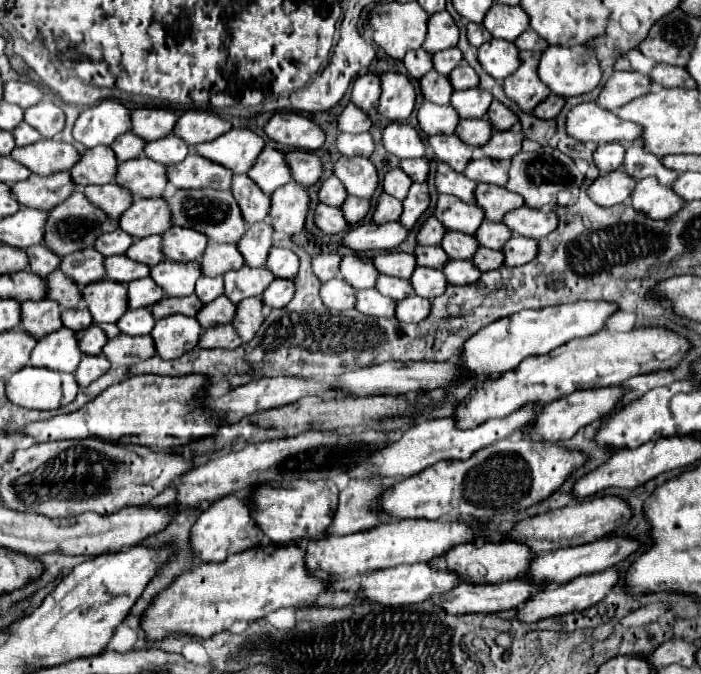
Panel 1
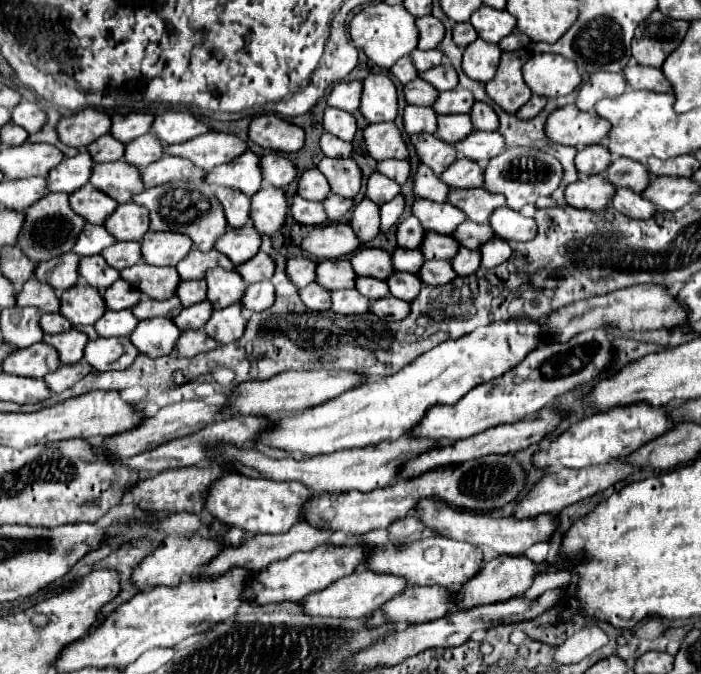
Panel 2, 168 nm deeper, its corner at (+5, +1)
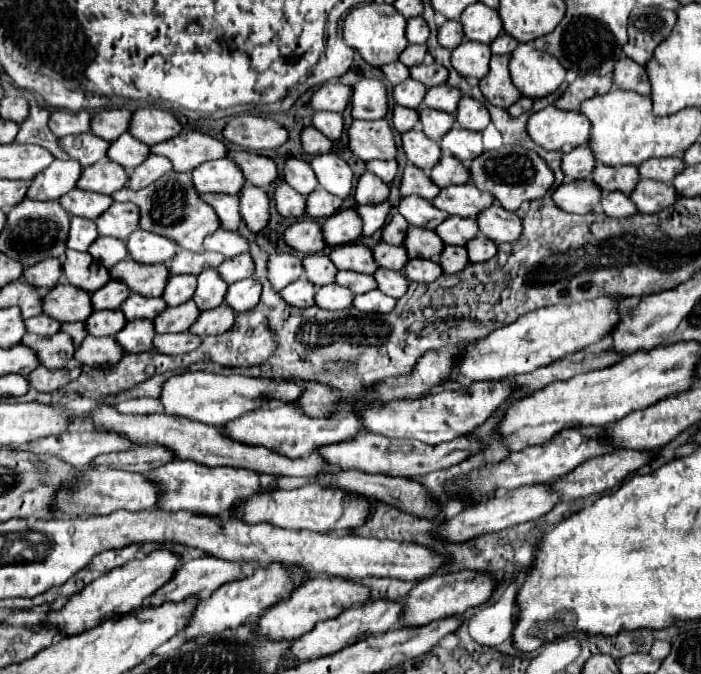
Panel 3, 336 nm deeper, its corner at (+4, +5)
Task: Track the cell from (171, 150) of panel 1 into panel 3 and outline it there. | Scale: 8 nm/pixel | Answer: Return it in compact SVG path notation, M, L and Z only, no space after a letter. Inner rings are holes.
M122 133L114 143L110 143L110 151L106 151L108 159L124 167L126 173L138 167L148 157L148 153L150 153L148 145L140 143L130 133Z

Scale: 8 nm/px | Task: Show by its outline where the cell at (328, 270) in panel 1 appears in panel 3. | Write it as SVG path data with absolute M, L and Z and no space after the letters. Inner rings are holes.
M276 253L268 257L268 281L274 291L284 289L288 283L302 277L302 259L290 253Z

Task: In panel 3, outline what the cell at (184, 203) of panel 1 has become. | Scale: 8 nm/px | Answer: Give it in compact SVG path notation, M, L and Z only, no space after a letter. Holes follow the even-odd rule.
M170 171L140 191L122 187L120 191L112 195L112 199L118 203L124 203L124 201L136 203L136 207L140 209L140 229L162 235L186 251L204 251L202 249L204 237L214 233L220 227L218 215L200 199L196 189L192 187L190 175L186 173Z

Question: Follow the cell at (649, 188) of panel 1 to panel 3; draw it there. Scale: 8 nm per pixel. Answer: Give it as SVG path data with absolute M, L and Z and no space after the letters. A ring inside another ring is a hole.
M604 191L602 193L602 201L600 201L604 213L608 217L620 219L620 217L630 217L636 213L634 203L628 199L628 195L622 195L618 191Z

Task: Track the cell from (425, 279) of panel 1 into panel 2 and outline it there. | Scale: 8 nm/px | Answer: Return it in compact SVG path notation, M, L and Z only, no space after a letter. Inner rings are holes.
M395 271L389 279L389 291L393 297L399 297L403 301L413 301L419 291L421 291L421 279L417 279L417 275L409 275L409 273L401 273Z

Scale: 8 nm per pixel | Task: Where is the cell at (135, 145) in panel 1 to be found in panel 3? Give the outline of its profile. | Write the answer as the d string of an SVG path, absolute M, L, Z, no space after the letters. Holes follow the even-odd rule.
M92 133L66 135L66 137L58 139L58 145L72 159L76 159L82 167L88 167L88 165L104 159L106 157L106 149L110 147L110 143L106 143L104 139L98 139Z

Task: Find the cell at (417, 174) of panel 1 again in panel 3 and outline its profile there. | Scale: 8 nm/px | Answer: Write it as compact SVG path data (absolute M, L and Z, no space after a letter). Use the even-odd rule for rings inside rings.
M390 159L390 161L370 161L370 163L366 163L366 169L370 173L374 173L376 177L380 177L384 183L392 183L392 179L396 177L396 171L398 171L398 163L394 159Z

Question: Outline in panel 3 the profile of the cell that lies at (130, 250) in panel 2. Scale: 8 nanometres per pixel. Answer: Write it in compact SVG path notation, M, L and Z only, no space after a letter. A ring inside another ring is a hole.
M98 237L90 245L88 253L94 255L94 259L98 259L98 263L102 263L106 269L110 269L112 265L116 265L128 257L126 243L114 239L114 237Z

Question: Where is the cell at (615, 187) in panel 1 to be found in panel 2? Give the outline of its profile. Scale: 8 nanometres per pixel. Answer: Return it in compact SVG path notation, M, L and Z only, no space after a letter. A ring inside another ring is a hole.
M593 175L571 183L565 189L565 199L569 205L577 209L601 211L609 207L615 191L617 189L613 189L611 183L605 183L605 175Z

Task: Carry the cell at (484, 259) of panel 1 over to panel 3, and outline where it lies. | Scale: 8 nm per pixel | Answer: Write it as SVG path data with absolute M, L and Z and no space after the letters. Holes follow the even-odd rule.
M444 247L442 249L442 255L438 257L440 261L440 267L442 267L442 273L446 275L452 275L452 273L458 273L466 267L468 263L468 257L466 257L466 249L464 247Z

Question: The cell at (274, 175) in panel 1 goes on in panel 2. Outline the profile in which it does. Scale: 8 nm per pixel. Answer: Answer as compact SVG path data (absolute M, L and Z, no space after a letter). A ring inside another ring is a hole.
M245 151L231 163L215 167L211 173L207 173L205 183L235 187L247 195L255 195L263 185L259 155L255 155L253 151Z

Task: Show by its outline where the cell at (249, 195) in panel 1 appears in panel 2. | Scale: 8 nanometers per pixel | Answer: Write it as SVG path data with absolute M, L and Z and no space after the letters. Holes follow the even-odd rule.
M221 187L217 191L217 197L225 209L229 227L243 227L249 221L249 207L251 207L249 195L241 195L241 191L233 191L231 187Z

